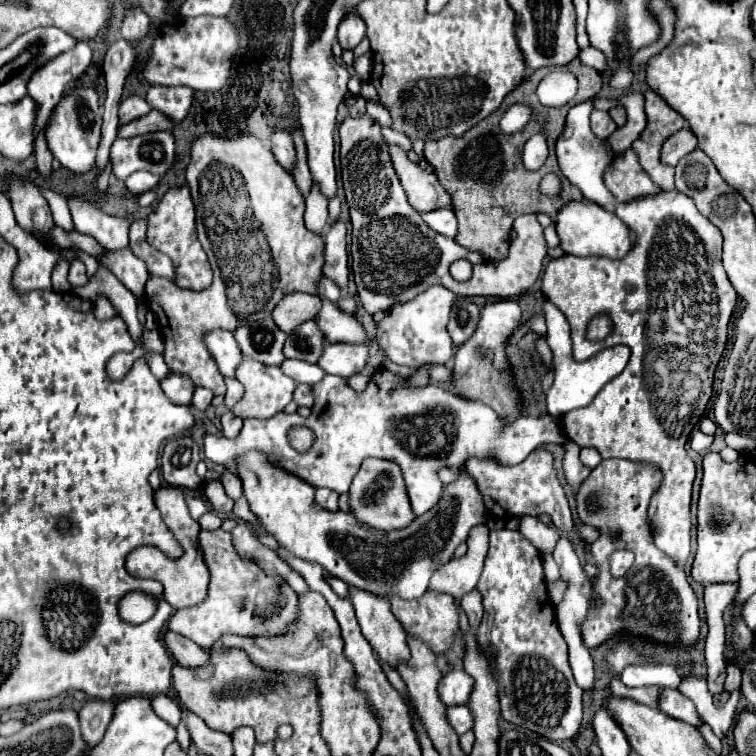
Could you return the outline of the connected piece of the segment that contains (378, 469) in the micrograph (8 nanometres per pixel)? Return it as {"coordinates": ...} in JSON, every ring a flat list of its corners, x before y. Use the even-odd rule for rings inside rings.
{"coordinates":[[366,459,362,463,360,471,356,473,348,495,350,495,350,499,348,499,350,513,356,517,358,523,364,523,372,529,382,529,382,531,404,529,406,525,410,525,416,519,412,505,410,505,410,499,408,499,402,471,392,461]]}

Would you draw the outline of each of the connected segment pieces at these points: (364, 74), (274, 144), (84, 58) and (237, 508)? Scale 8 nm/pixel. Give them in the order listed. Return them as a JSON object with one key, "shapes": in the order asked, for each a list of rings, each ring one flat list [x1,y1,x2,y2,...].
{"shapes":[[[368,51,368,53,364,53,362,57,356,57,352,67,354,67,356,75,358,75,362,81,368,81,368,79,370,79,370,73,372,73,372,65,374,65,374,61,372,61,372,53]],[[274,129,272,135,270,135,270,149,276,157,276,161,284,167,284,169,292,169,292,161,294,161,294,143,292,143,292,137,288,131,284,129]],[[80,41,76,49,70,49,68,53,62,53,52,63,44,65,44,69,38,69,32,75,32,81,28,83,28,95,38,107,36,123,34,123,34,135,40,133,40,129,48,121,50,109,60,99,60,93,64,91,64,83,80,79,86,69,92,63,92,49,88,43]],[[240,497,240,499,234,503,232,513,234,513,238,519,242,519,242,521,246,521,246,523,250,523,250,525,258,525,258,519,256,519,256,515,250,511,246,497]]]}

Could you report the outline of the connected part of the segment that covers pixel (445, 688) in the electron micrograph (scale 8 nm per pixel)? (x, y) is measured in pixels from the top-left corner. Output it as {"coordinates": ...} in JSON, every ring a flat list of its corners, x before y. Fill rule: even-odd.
{"coordinates":[[452,669,438,683,438,695,444,705,466,705,472,693,472,677,466,677,462,669]]}

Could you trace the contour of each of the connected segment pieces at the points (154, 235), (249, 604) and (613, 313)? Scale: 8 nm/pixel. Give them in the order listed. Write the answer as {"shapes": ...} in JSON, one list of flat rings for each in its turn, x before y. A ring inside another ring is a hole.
{"shapes":[[[188,185,168,189,164,197,152,207,150,215,146,217,146,223,148,223,146,231,148,245,168,255,176,265,176,285,192,291,208,289,212,285,212,267,196,235,196,213]],[[222,529,200,531,198,549,202,551,204,563,210,571,208,595,198,605,174,611,168,621,170,631,192,639,204,649,214,647,226,633,252,637,284,633,284,625,288,625,296,615,296,593,282,577,268,577,252,561,244,561,234,553,230,533]],[[674,189,636,197,620,203,616,207,616,215,636,235,626,257,608,259,562,255,560,259,552,259,544,271,542,293,550,297,550,301,554,301,556,307,566,315,572,329,572,357,576,361,586,361,598,351,618,343,628,345,632,351,626,369,608,385,604,385,604,389,588,407,568,411,564,417,560,417,560,425,570,441,574,441,578,447,596,447,602,459,620,457,628,461,650,463,662,471,662,483,654,491,648,507,650,527,656,547,682,565,690,555,690,495,696,473,694,461,686,453,686,441,700,421,712,395,714,371,728,339,728,321,736,305,736,293,722,267,720,229,712,225,684,193],[602,313,612,319,612,333,604,341,590,341,586,337,588,325]]]}

